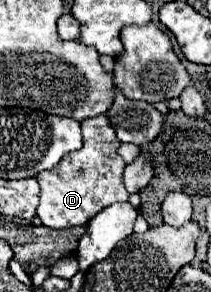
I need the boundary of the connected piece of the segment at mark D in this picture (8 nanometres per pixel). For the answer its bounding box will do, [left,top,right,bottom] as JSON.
[36,115,130,229]

